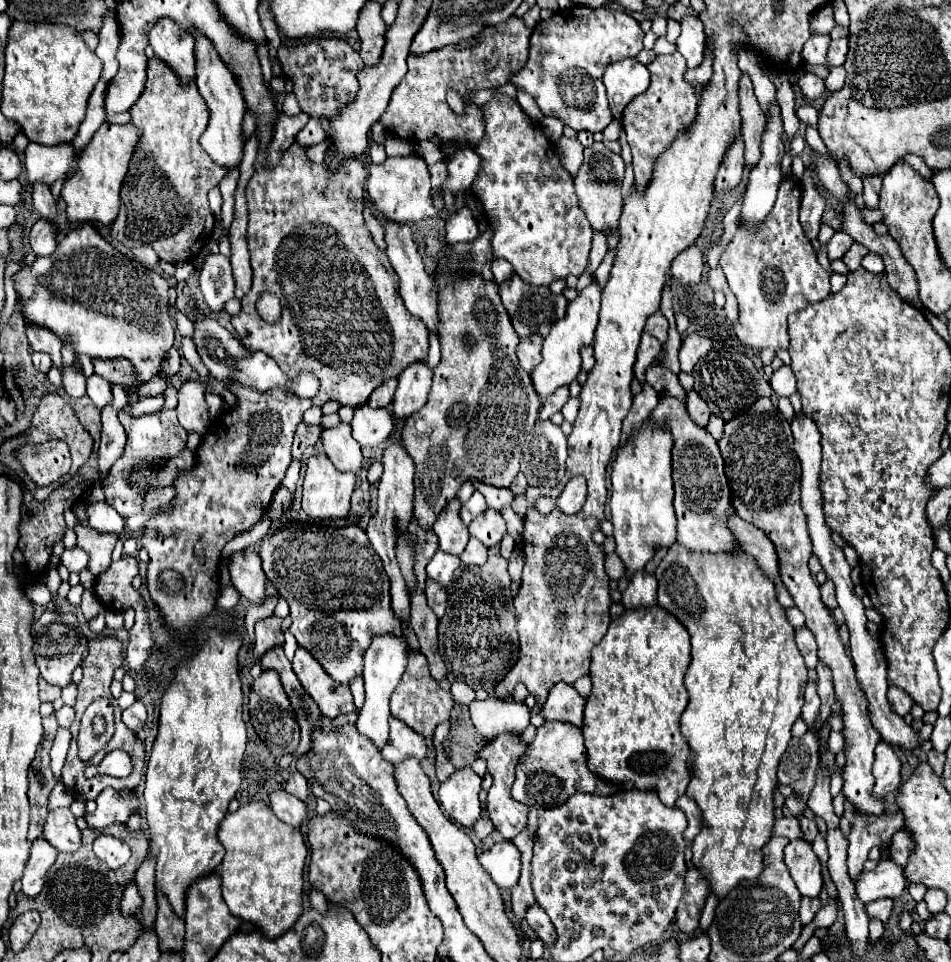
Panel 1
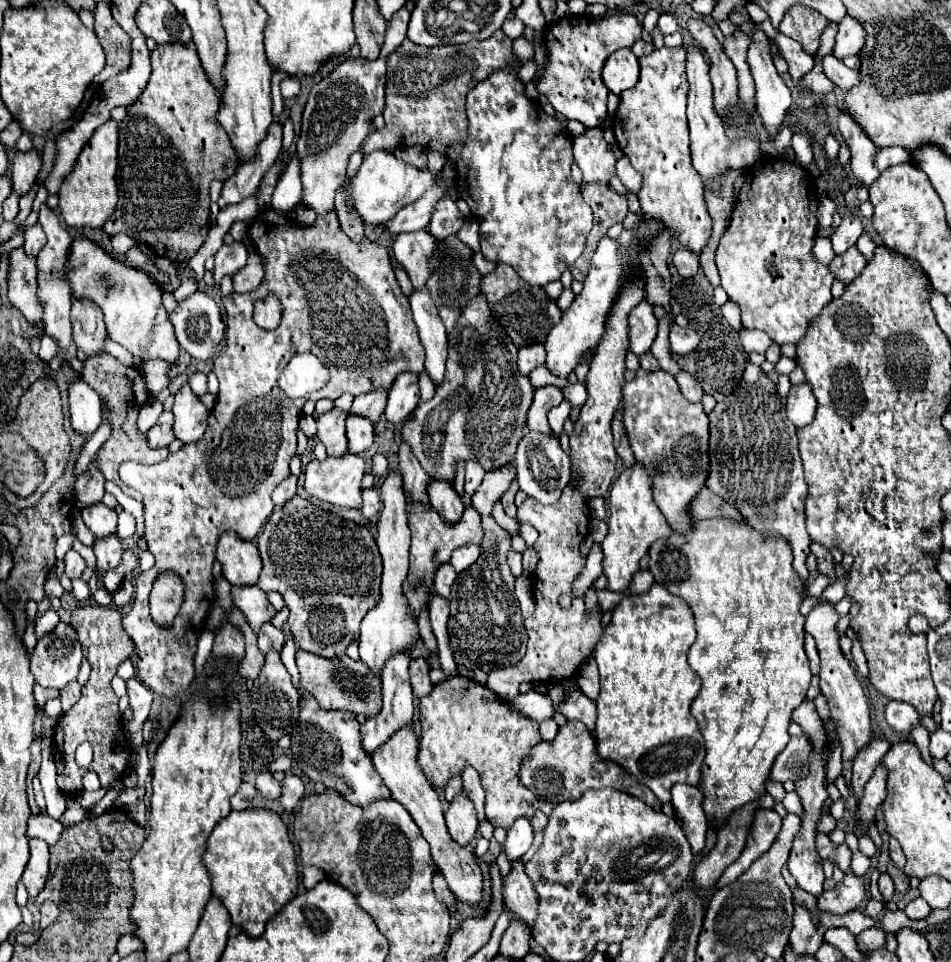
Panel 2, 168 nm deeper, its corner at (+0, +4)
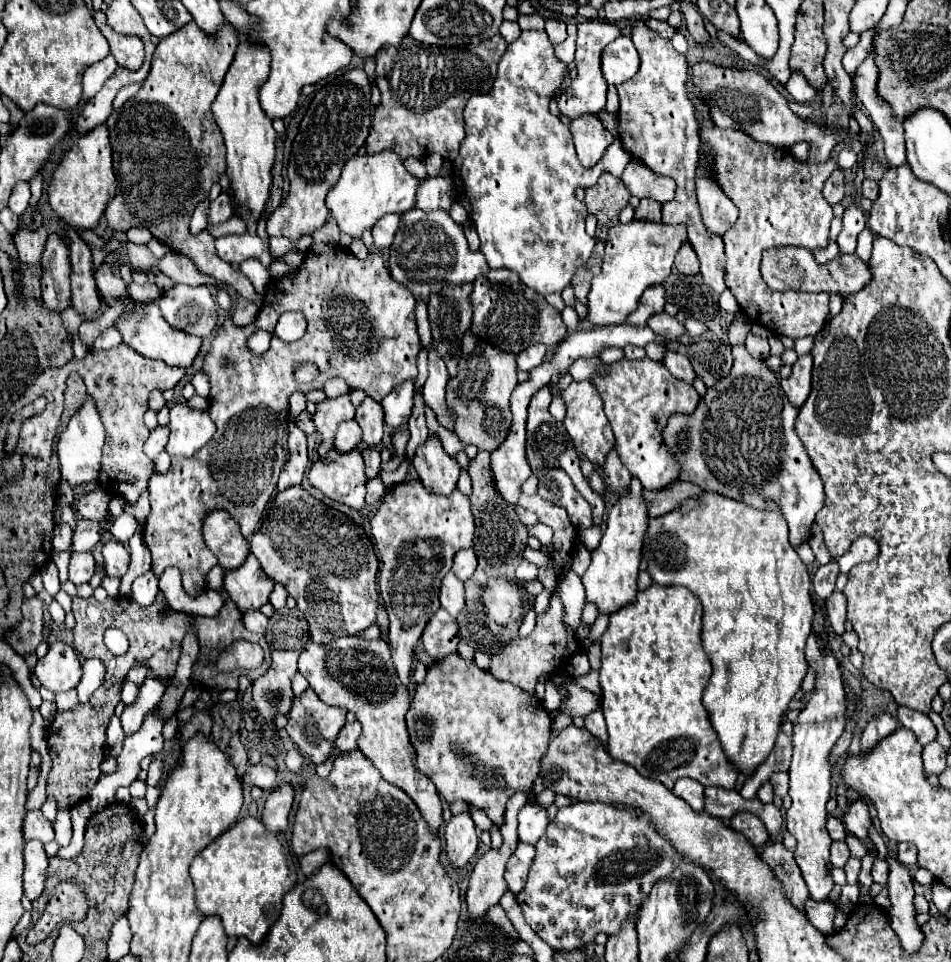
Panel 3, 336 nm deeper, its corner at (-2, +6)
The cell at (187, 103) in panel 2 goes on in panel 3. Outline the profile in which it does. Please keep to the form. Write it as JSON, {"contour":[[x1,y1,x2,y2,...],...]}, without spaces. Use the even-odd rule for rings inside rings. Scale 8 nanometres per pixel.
{"contour":[[189,22,187,26,183,26,183,30,177,30,175,34,161,38,153,54,151,72,141,84,141,90,133,98,129,98,119,110,113,110,105,122,109,128,109,138,113,148,113,170,117,176,117,194,107,204,105,218,113,232,119,230,127,232,133,226,147,228,171,252,189,256,199,272,231,284,239,294,261,306,261,296,257,296,253,284,239,270,233,270,231,264,223,262,217,256,215,238,207,230,201,230,199,234,191,234,189,230,189,220,193,216,193,210,197,208,199,202,203,202,209,196,211,186,219,180,219,176,225,172,227,166,225,144,213,120,211,102,215,100,221,88,225,72,237,50,237,44,239,44,237,34,227,24,223,26,219,38,207,38,207,34,203,34,195,26,195,22]]}

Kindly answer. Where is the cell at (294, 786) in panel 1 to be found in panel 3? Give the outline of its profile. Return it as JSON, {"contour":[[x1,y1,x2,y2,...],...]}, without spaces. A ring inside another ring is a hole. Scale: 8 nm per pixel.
{"contour":[[281,784,269,794,265,802,261,816,263,822,253,816,237,820,229,830,215,838,191,864,189,872,195,882,197,908,203,916,221,916,227,936,245,936,251,944,259,944,275,918,279,918,283,896,297,884,297,870,291,848,285,840,285,834,281,832,287,830,293,796,293,786]]}

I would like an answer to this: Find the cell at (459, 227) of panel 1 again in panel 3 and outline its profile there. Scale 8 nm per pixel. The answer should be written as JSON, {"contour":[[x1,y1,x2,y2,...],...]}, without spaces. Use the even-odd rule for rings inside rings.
{"contour":[[439,176,425,178,423,186,419,186,419,198,417,208,433,212,433,210,445,210,449,212,453,204,453,182,443,180]]}

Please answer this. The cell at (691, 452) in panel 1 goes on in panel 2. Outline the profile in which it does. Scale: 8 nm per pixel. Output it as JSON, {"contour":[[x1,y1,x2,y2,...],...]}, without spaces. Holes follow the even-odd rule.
{"contour":[[639,368,635,378,623,384,621,410,635,462,653,476,653,498,657,506,675,532,689,532,693,522,687,518,687,508,705,486,709,474,709,420,701,402,693,404,685,400,675,378,665,370,645,372]]}

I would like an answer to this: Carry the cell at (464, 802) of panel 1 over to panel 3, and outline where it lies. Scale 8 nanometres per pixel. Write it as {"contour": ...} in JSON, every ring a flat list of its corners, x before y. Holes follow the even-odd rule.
{"contour":[[465,810,455,814,445,826,445,850,455,866,463,866,477,850,479,836,471,814]]}

